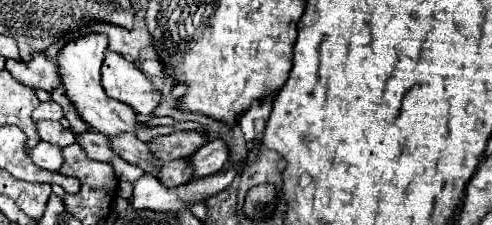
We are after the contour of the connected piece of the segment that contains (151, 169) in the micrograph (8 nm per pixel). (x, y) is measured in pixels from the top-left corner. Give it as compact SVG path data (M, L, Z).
M121 132L119 136L107 136L107 138L111 138L111 146L115 148L115 154L119 154L123 160L141 166L149 174L157 174L157 168L147 162L147 158L153 158L153 154L149 152L145 142L137 140L133 134L125 134L125 132Z

